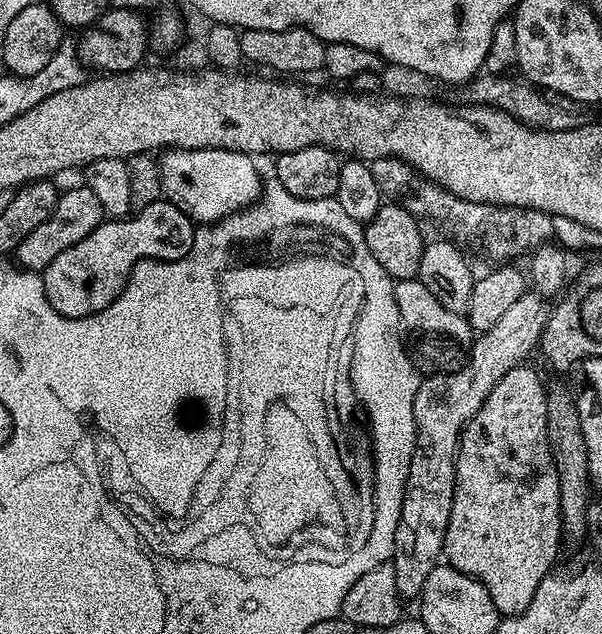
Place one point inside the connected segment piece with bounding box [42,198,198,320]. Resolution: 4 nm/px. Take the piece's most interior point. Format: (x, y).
(82, 281)

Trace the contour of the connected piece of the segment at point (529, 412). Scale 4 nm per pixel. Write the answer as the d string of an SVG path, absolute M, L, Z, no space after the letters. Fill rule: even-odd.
M529 366L512 368L510 374L506 374L490 390L490 394L482 402L478 414L464 427L460 434L460 450L456 453L456 481L454 482L454 498L450 506L448 515L448 525L444 531L444 550L443 555L447 563L457 568L462 574L472 576L490 594L494 606L500 611L501 617L516 616L519 612L524 612L526 606L534 598L534 590L538 590L538 582L546 578L548 573L553 571L556 555L560 552L560 540L562 541L560 510L559 510L559 474L555 469L554 458L551 456L550 442L547 441L547 398L549 389L544 388L540 381L540 376Z

